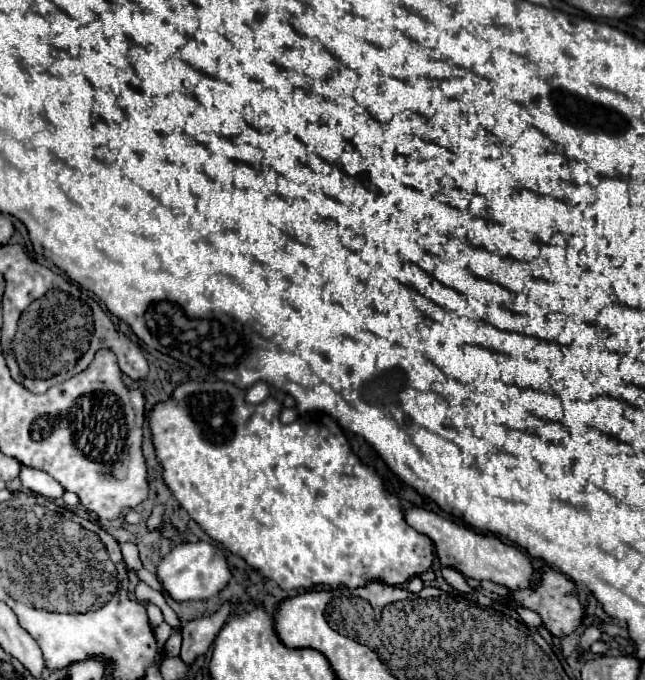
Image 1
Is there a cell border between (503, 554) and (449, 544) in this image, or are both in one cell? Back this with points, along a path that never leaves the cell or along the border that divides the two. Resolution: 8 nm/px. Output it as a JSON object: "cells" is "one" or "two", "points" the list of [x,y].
{"cells":"one","points":[[464,560]]}

